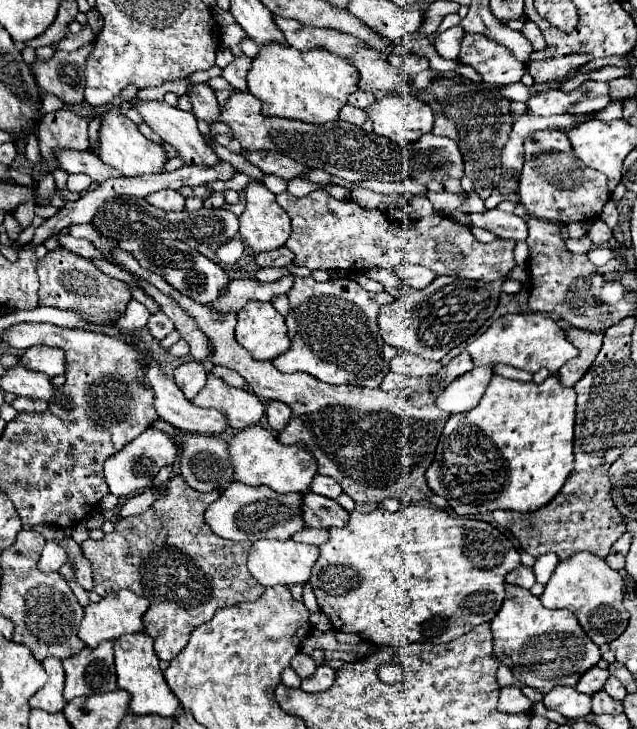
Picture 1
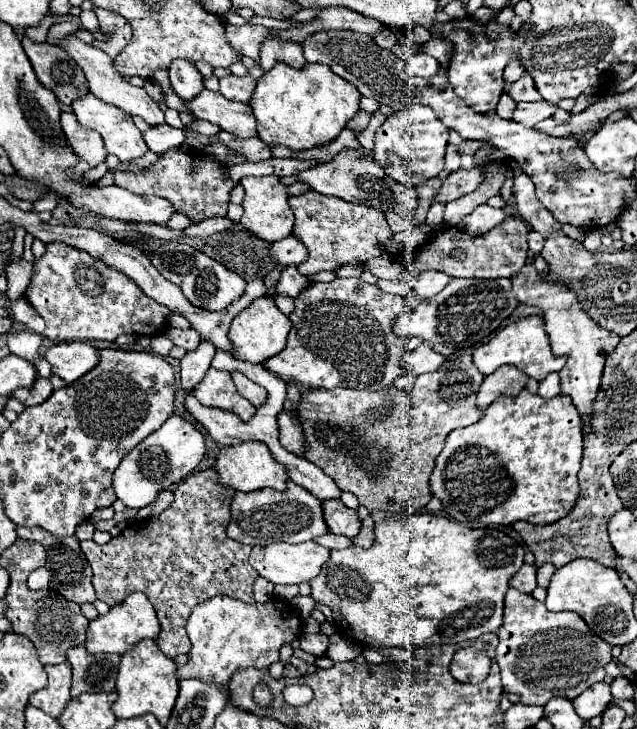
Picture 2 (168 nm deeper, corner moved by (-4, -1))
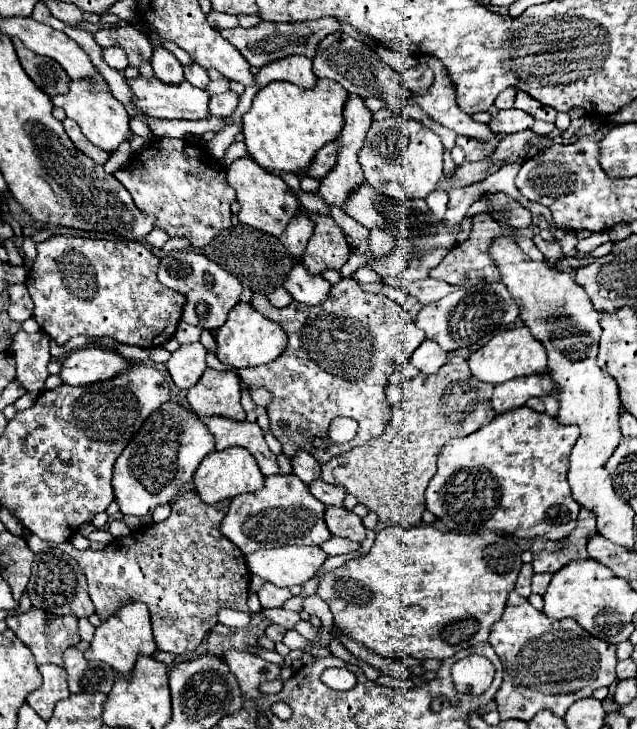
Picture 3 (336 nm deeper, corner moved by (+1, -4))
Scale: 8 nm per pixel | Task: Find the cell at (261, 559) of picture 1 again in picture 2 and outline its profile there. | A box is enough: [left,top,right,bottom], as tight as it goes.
[250,541,330,583]

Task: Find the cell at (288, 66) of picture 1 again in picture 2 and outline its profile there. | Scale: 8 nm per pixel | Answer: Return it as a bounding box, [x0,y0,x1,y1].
[250,63,360,151]

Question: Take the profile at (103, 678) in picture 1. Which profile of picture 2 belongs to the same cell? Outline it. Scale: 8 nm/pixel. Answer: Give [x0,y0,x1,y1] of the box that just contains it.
[66,645,120,697]

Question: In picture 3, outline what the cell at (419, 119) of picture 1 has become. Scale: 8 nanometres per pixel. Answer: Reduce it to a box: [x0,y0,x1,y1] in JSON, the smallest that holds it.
[359,116,443,200]

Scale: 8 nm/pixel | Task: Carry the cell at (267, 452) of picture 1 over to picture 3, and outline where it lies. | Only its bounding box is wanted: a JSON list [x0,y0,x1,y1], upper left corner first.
[195,448,265,504]

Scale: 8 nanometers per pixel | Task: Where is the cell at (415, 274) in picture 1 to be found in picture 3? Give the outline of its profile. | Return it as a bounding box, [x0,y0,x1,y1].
[405,278,455,304]

